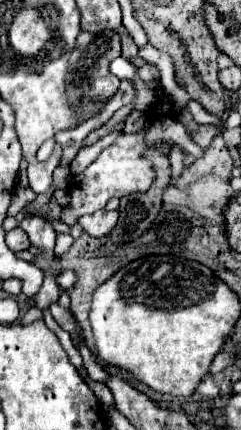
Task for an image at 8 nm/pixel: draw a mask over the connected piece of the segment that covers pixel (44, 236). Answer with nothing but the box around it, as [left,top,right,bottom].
[20,216,56,260]

